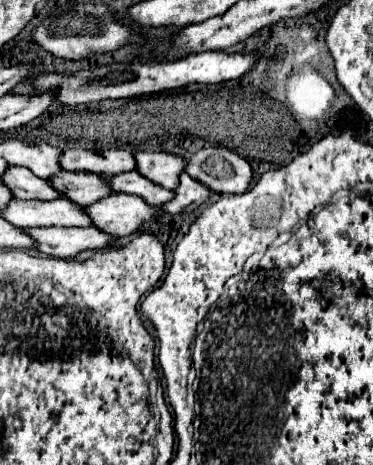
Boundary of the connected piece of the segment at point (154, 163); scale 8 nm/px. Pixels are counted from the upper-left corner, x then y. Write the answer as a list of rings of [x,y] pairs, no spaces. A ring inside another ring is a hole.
[[[136,152],[136,172],[144,178],[160,184],[162,188],[176,188],[180,172],[184,172],[186,160],[168,152]]]

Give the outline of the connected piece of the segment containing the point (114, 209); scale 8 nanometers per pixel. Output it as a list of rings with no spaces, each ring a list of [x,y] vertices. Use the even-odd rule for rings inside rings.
[[[106,196],[96,204],[84,208],[88,216],[92,216],[92,224],[98,230],[104,230],[110,236],[130,236],[132,232],[140,230],[140,226],[154,218],[160,208],[148,206],[138,196]]]

